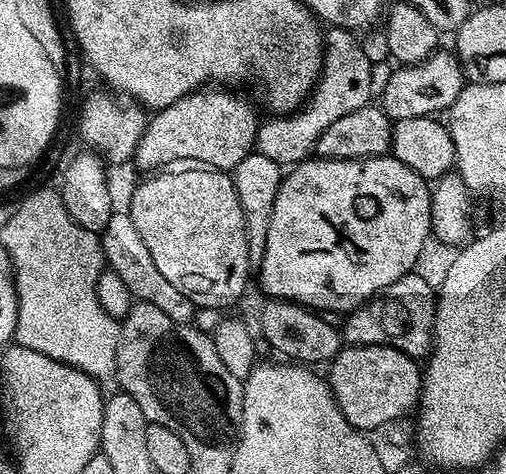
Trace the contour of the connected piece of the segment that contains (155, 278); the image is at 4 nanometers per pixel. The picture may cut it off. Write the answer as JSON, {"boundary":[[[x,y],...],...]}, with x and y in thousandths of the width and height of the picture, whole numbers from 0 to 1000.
{"boundary":[[[225,447],[221,462],[211,470],[211,479],[200,485],[196,498],[206,557],[223,570],[227,580],[235,580],[243,589],[243,597],[251,601],[251,614],[257,616],[263,631],[298,639],[298,648],[314,648],[322,656],[322,665],[348,677],[374,681],[383,675],[385,648],[377,639],[377,631],[370,631],[370,622],[362,622],[362,614],[348,610],[314,574],[314,563],[306,563],[298,536],[275,496],[275,485],[269,483],[267,470],[259,470],[253,447]]]}

